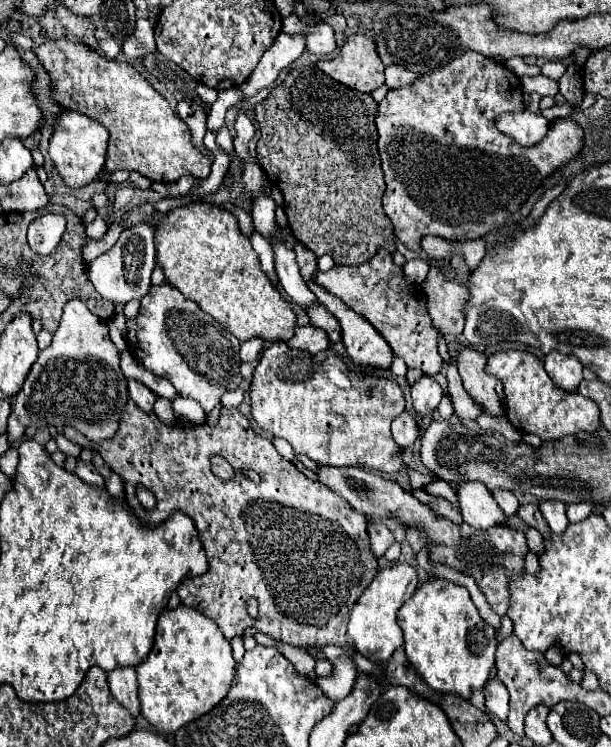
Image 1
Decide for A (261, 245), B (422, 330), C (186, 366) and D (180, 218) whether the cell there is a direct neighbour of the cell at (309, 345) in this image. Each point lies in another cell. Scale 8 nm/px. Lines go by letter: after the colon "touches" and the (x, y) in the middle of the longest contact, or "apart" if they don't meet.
A: apart
B: apart
C: apart
D: touches (293, 334)

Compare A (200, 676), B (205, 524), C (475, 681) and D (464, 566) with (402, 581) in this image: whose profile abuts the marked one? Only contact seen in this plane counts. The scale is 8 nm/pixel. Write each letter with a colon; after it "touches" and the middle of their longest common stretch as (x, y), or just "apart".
A: apart
B: touches (354, 605)
C: touches (396, 616)
D: apart

